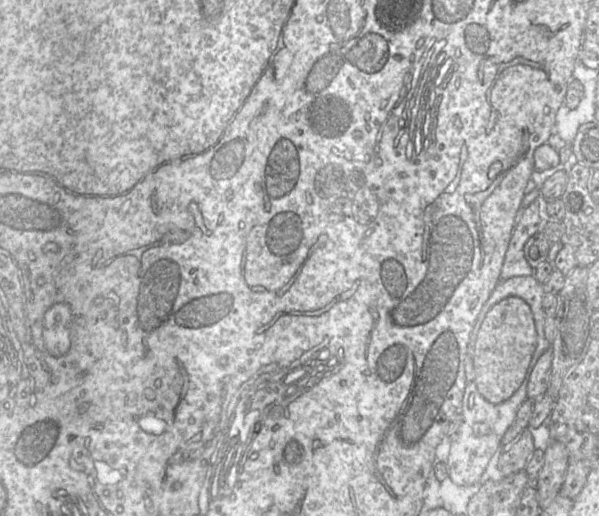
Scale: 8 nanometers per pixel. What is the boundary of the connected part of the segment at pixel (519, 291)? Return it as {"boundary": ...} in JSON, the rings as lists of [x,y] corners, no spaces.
{"boundary":[[[518,276],[501,280],[492,291],[490,297],[483,305],[483,310],[476,320],[475,326],[470,334],[468,347],[475,347],[478,331],[489,310],[497,303],[508,297],[519,297],[523,299],[531,308],[535,328],[537,332],[537,346],[527,372],[532,372],[539,357],[548,349],[547,339],[544,334],[544,321],[546,314],[542,307],[544,295],[543,285],[541,285],[533,276]]]}

